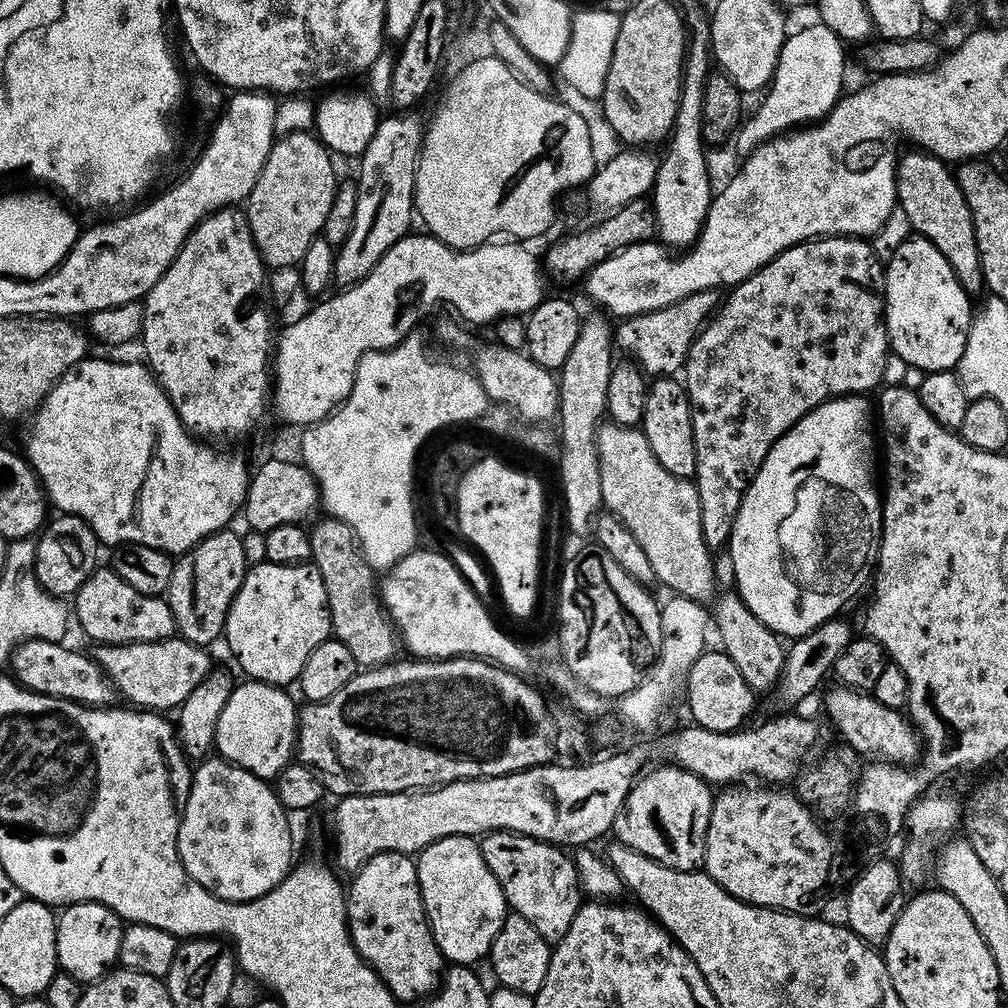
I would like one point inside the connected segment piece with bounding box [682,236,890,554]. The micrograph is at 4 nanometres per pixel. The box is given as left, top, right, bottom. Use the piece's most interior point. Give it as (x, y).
(809, 326)

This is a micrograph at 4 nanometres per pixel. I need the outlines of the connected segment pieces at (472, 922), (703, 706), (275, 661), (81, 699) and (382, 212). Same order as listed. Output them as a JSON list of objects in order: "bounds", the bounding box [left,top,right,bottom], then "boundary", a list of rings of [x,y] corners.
[{"bounds":[415,836,510,966],"boundary":[[[447,836],[422,849],[415,862],[424,912],[445,961],[472,966],[475,960],[485,959],[510,909],[498,878],[490,874],[482,858],[479,843],[471,836]]]},{"bounds":[686,650,758,732],"boundary":[[[705,650],[688,672],[686,701],[688,712],[692,715],[691,723],[697,728],[705,728],[711,732],[735,732],[745,727],[748,715],[758,700],[757,693],[746,686],[746,678],[738,671],[738,666],[730,662],[723,650]]]},{"bounds":[223,564,333,686],"boundary":[[[253,564],[244,574],[244,581],[233,598],[224,623],[223,639],[228,640],[228,648],[236,655],[245,677],[261,680],[267,684],[288,686],[288,683],[299,681],[302,666],[310,658],[318,642],[333,635],[332,619],[326,598],[326,586],[322,586],[322,574],[318,574],[315,564]]]},{"bounds":[10,640,118,708],"boundary":[[[24,640],[17,648],[12,649],[10,657],[11,675],[17,684],[22,688],[28,688],[31,692],[44,692],[47,696],[57,696],[73,700],[79,704],[86,704],[90,708],[102,708],[112,706],[117,703],[118,693],[112,681],[100,665],[96,663],[91,655],[83,656],[80,652],[75,652],[72,648],[67,648],[67,643],[57,642],[55,640]]]},{"bounds":[335,110,426,286],"boundary":[[[404,110],[399,114],[392,114],[396,116],[388,116],[379,121],[376,125],[376,129],[374,130],[374,138],[370,138],[370,142],[366,146],[366,150],[364,153],[358,157],[358,164],[360,164],[360,176],[358,175],[358,179],[356,180],[356,189],[358,190],[358,210],[354,214],[354,226],[350,230],[350,234],[346,238],[346,242],[342,242],[336,248],[336,267],[335,267],[335,283],[340,286],[347,286],[349,284],[357,284],[359,280],[362,278],[366,278],[366,274],[370,274],[370,270],[374,270],[374,266],[378,266],[378,262],[382,258],[382,254],[386,254],[386,250],[390,250],[390,246],[394,246],[394,242],[398,242],[404,236],[409,235],[410,229],[408,228],[412,224],[414,224],[414,205],[416,202],[416,163],[418,162],[418,158],[420,157],[420,147],[422,146],[422,142],[424,141],[424,129],[426,127],[425,121],[422,119],[419,120],[416,117],[417,113],[412,110]]]}]

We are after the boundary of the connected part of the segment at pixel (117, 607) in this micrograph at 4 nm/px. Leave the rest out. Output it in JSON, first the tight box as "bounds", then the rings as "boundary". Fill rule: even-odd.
{"bounds":[74,566,176,645],"boundary":[[[100,566],[96,571],[82,582],[82,586],[77,590],[74,597],[74,620],[80,623],[80,628],[89,636],[90,639],[96,640],[97,645],[101,644],[133,644],[134,642],[158,642],[167,640],[176,632],[176,619],[172,613],[172,606],[167,599],[158,596],[147,596],[138,594],[134,586],[122,582],[118,574],[112,571],[111,567]]]}

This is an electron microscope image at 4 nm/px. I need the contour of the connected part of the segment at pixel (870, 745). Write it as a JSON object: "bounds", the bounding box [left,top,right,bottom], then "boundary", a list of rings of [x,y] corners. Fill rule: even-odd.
{"bounds":[824,687,921,766],"boundary":[[[835,687],[825,694],[824,708],[828,711],[833,726],[840,731],[839,739],[851,746],[861,758],[904,766],[911,761],[908,759],[912,755],[915,757],[921,751],[921,741],[903,711],[882,706],[882,702],[878,702],[876,697],[867,691]]]}

